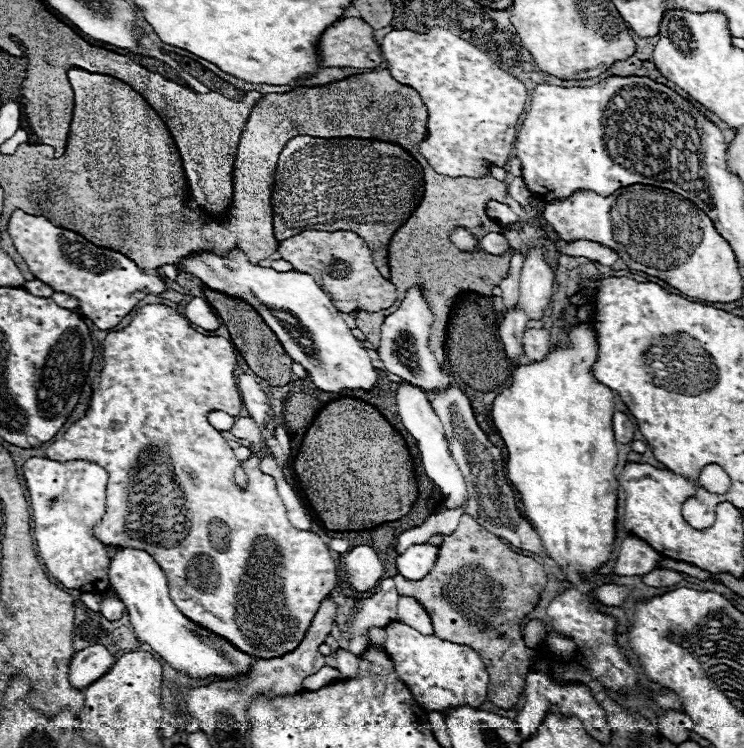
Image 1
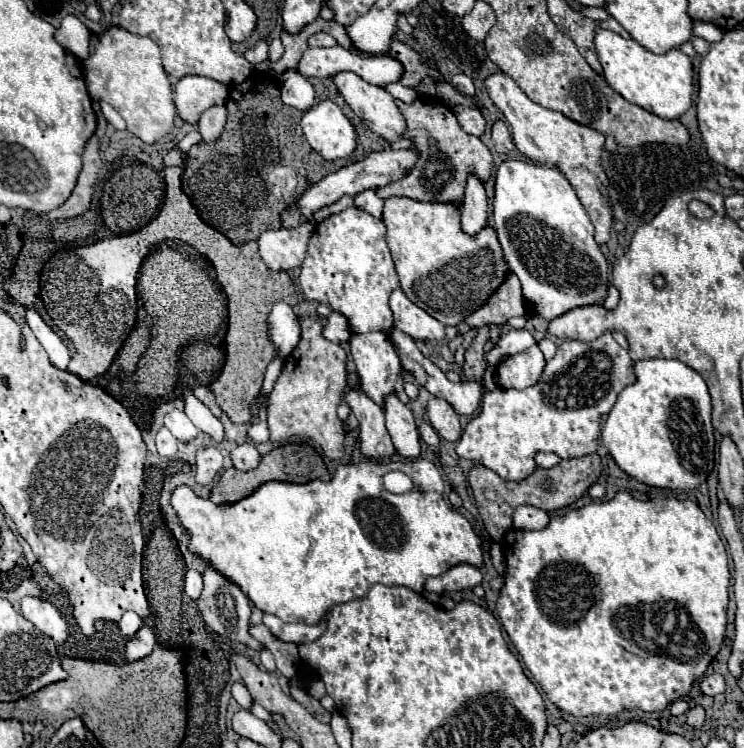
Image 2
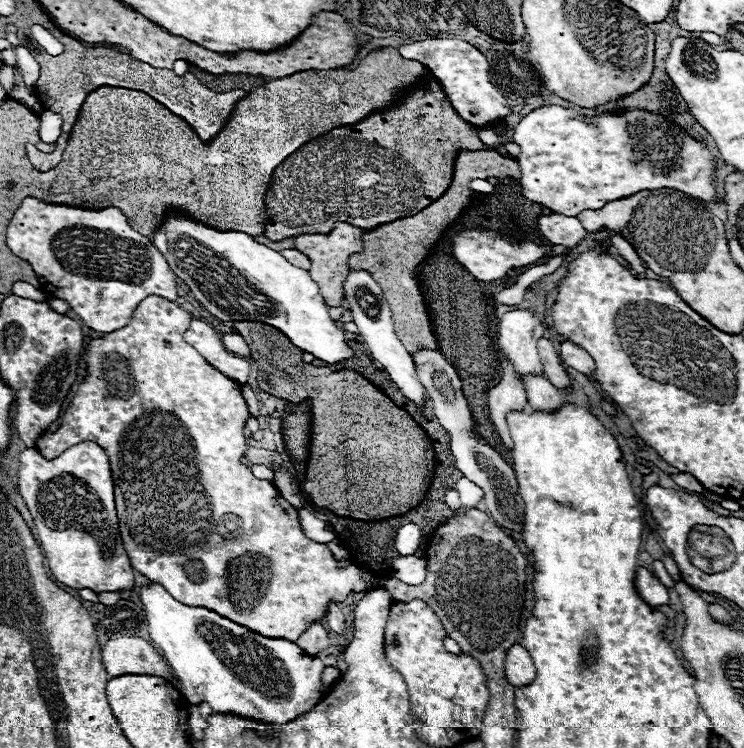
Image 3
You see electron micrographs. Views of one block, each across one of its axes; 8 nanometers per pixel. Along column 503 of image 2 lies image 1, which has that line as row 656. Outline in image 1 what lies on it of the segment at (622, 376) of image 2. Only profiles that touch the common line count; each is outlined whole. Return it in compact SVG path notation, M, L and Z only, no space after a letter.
M390 622L386 632L388 632L386 652L394 664L396 674L408 686L416 702L426 712L432 712L432 710L442 712L446 708L464 706L464 704L478 708L486 700L488 682L490 682L488 672L480 656L472 648L454 644L448 640L440 640L434 634L424 636L400 622Z

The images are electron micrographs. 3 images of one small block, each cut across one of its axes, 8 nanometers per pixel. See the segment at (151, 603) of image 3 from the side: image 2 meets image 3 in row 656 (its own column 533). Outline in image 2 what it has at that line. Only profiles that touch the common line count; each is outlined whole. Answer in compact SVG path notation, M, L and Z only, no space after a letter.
M504 160L496 172L494 230L510 270L522 284L528 308L526 314L508 322L512 328L524 328L534 316L552 320L572 308L604 304L610 288L606 256L594 240L594 226L584 206L558 168Z

